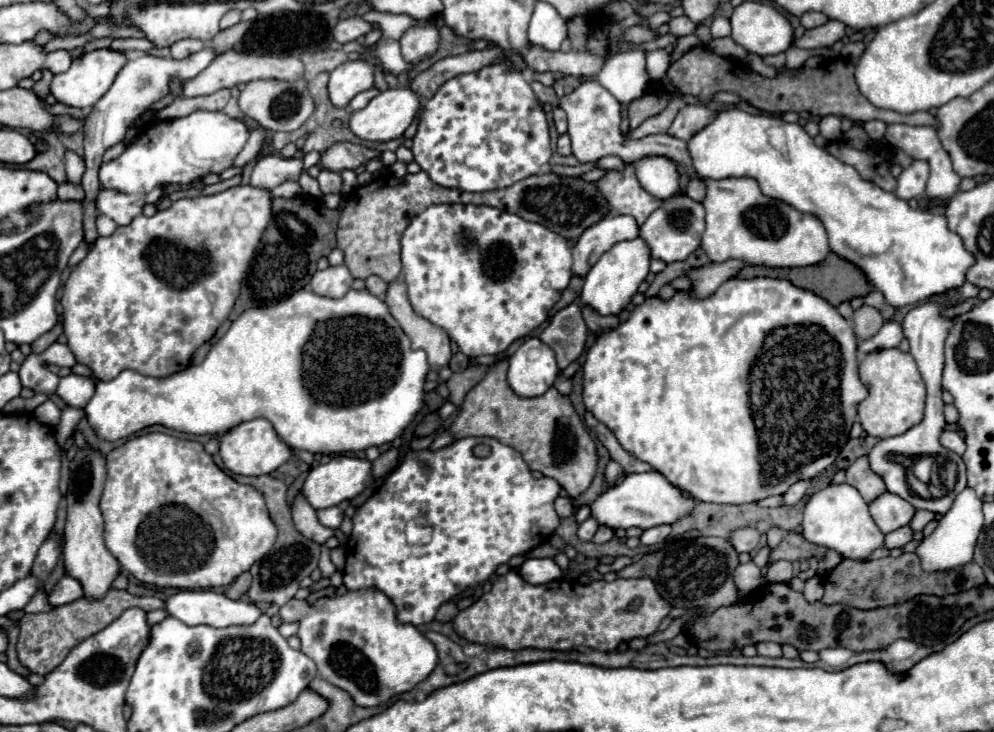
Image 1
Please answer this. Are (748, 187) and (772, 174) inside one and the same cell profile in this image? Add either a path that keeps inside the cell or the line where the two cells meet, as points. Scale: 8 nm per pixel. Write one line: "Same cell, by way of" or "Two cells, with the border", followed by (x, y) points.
Two cells, with the border (703, 179), (754, 178), (754, 180), (758, 181), (760, 190), (766, 196), (782, 200), (782, 202), (790, 204), (796, 210), (810, 214)

